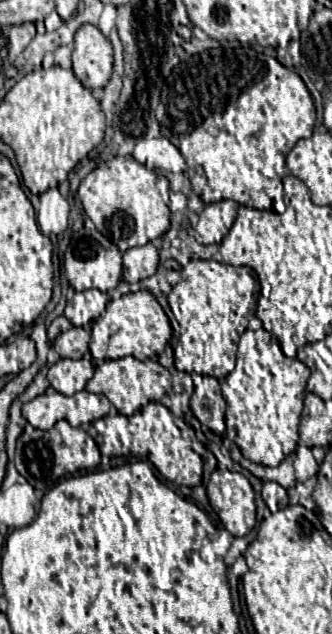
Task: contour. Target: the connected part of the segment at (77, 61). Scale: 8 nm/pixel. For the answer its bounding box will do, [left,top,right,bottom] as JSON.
[72,25,112,89]

